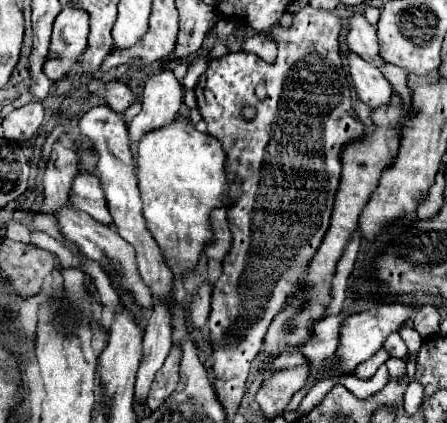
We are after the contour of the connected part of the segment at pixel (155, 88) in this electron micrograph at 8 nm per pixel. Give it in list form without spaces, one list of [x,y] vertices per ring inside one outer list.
[[[162,70],[146,82],[142,98],[142,110],[130,122],[130,148],[134,154],[138,150],[142,134],[174,122],[178,108],[182,106],[182,84],[170,70]]]

